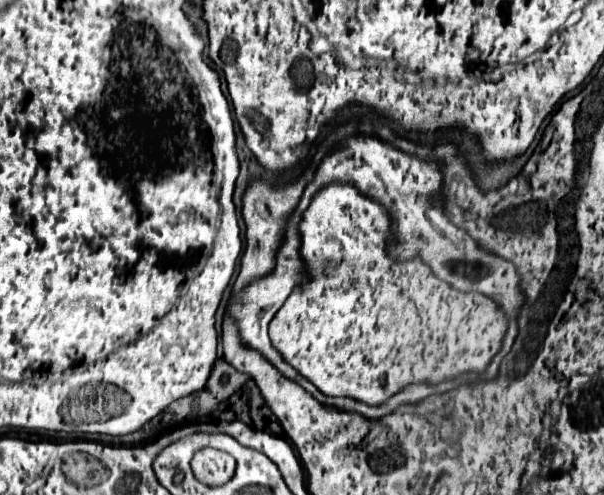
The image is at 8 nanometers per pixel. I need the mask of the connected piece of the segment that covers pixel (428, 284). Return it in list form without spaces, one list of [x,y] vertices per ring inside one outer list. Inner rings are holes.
[[[332,181],[326,187],[322,187],[312,197],[312,203],[304,211],[302,221],[298,225],[298,231],[300,231],[300,257],[306,263],[306,269],[310,273],[310,281],[304,283],[304,285],[298,285],[292,291],[290,299],[286,299],[286,303],[274,315],[274,319],[270,321],[270,339],[272,339],[272,345],[276,347],[276,351],[282,355],[282,359],[288,365],[292,365],[304,379],[314,383],[324,395],[350,397],[350,399],[362,401],[366,405],[382,405],[392,395],[400,393],[404,387],[408,387],[412,383],[438,385],[438,383],[456,379],[456,377],[466,375],[466,373],[484,373],[486,367],[490,365],[492,357],[502,349],[502,339],[504,339],[506,329],[508,329],[508,317],[502,311],[502,307],[492,297],[486,297],[482,293],[476,293],[476,291],[462,293],[462,291],[452,289],[446,281],[440,281],[420,257],[414,257],[414,259],[408,259],[408,261],[392,261],[390,255],[388,255],[388,245],[394,239],[394,235],[390,231],[390,225],[392,225],[390,211],[382,203],[378,203],[376,199],[360,193],[354,185],[342,183],[342,181]]]

